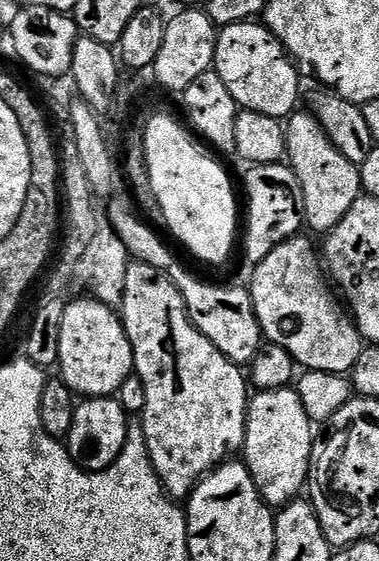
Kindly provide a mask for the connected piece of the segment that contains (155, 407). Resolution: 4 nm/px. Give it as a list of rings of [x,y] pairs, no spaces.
[[[130,261],[126,268],[126,287],[123,288],[119,317],[125,323],[125,331],[131,340],[135,375],[146,389],[146,406],[139,415],[139,421],[147,440],[151,464],[170,498],[188,499],[194,486],[210,470],[226,461],[232,450],[240,451],[245,445],[245,416],[251,397],[246,375],[242,367],[227,360],[227,356],[223,356],[223,352],[219,352],[219,348],[215,348],[215,344],[199,332],[189,319],[183,296],[173,281],[151,264]]]

